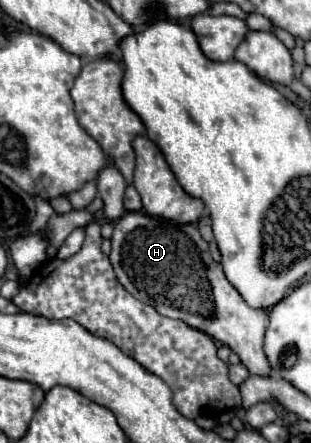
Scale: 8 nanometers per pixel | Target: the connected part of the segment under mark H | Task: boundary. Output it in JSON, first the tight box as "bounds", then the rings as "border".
{"bounds":[110,211,274,377],"border":[[[130,211],[114,225],[110,261],[118,281],[138,301],[152,305],[164,317],[180,319],[228,345],[250,375],[270,377],[274,373],[262,349],[268,325],[266,311],[250,307],[236,287],[232,287],[222,265],[210,257],[208,243],[196,225],[178,225],[142,211]]]}

